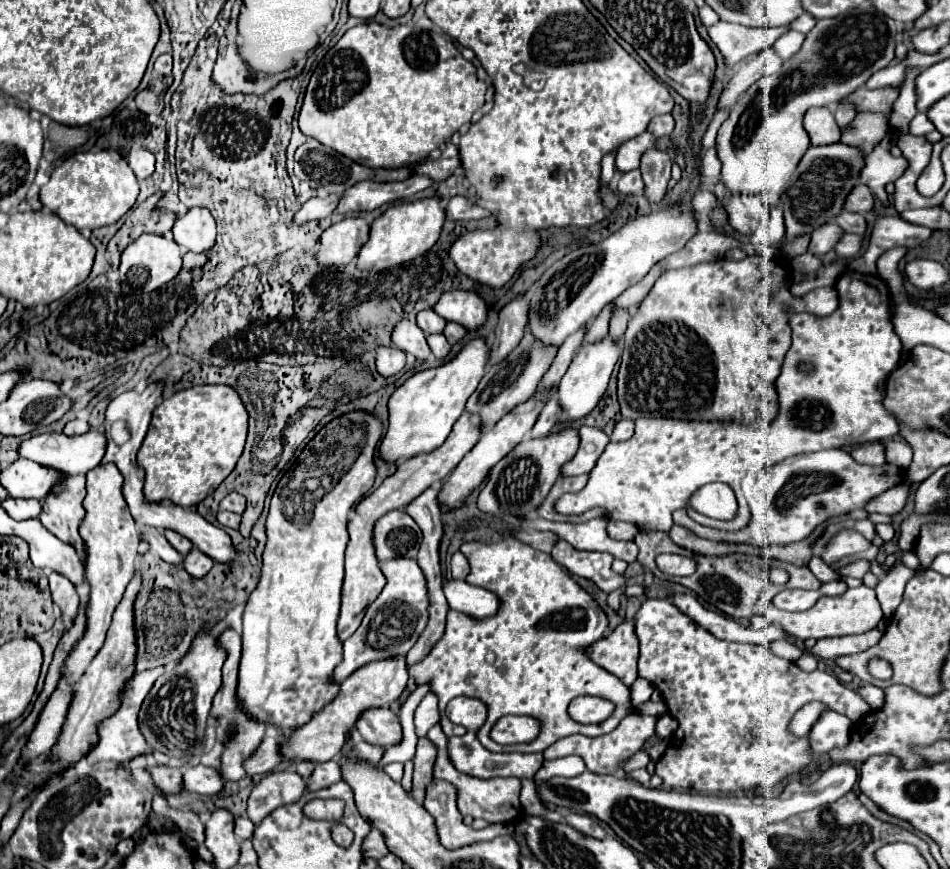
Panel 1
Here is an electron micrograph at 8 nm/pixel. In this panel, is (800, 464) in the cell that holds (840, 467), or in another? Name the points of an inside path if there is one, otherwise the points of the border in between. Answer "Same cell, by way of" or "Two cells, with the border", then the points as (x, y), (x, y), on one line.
Same cell, by way of (820, 462)

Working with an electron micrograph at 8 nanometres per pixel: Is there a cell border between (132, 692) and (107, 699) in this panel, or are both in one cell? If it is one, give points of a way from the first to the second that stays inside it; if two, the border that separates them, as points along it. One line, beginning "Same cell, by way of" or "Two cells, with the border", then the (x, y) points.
Two cells, with the border (85, 756), (98, 743), (97, 731), (99, 723), (116, 711), (120, 692), (124, 684), (132, 678)

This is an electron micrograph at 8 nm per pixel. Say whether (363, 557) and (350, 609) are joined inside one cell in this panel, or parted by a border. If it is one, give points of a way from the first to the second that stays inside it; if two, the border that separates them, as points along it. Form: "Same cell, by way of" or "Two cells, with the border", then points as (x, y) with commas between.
Same cell, by way of (356, 583)

